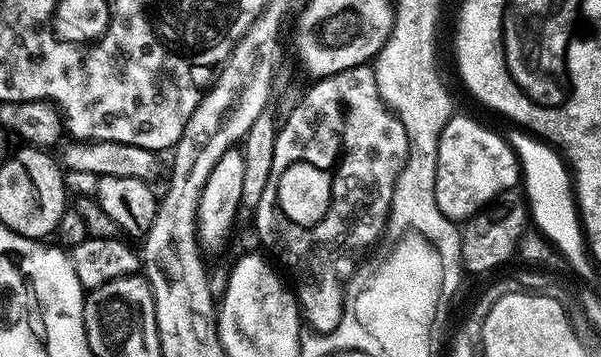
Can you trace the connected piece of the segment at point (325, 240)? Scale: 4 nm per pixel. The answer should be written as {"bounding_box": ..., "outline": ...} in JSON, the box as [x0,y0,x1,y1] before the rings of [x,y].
{"bounding_box":[253,64,411,334],"outline":[[[370,64],[351,65],[345,71],[318,78],[314,83],[316,85],[311,83],[306,86],[304,98],[301,99],[297,109],[293,110],[292,114],[289,115],[288,121],[278,126],[273,165],[269,170],[269,179],[261,194],[261,201],[253,212],[253,219],[255,219],[255,229],[259,232],[259,241],[268,249],[266,252],[272,258],[279,257],[280,263],[296,277],[295,285],[293,281],[293,292],[296,301],[299,302],[302,320],[306,324],[308,321],[311,324],[310,328],[314,332],[323,334],[331,333],[342,317],[345,283],[355,275],[356,270],[359,269],[363,261],[361,260],[362,257],[370,251],[371,245],[377,244],[376,246],[378,246],[380,244],[387,225],[387,216],[390,215],[395,184],[407,162],[407,152],[411,146],[411,141],[407,137],[403,124],[381,99],[375,71]]]}

